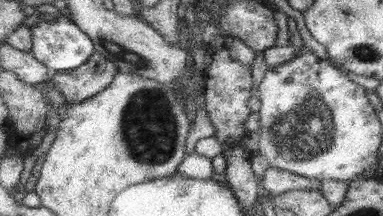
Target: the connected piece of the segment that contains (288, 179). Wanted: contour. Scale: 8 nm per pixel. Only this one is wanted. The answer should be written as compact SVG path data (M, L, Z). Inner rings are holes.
M268 166L259 180L259 188L264 188L271 198L289 192L289 190L317 190L320 192L321 181L315 178L303 178L287 170L277 170Z

